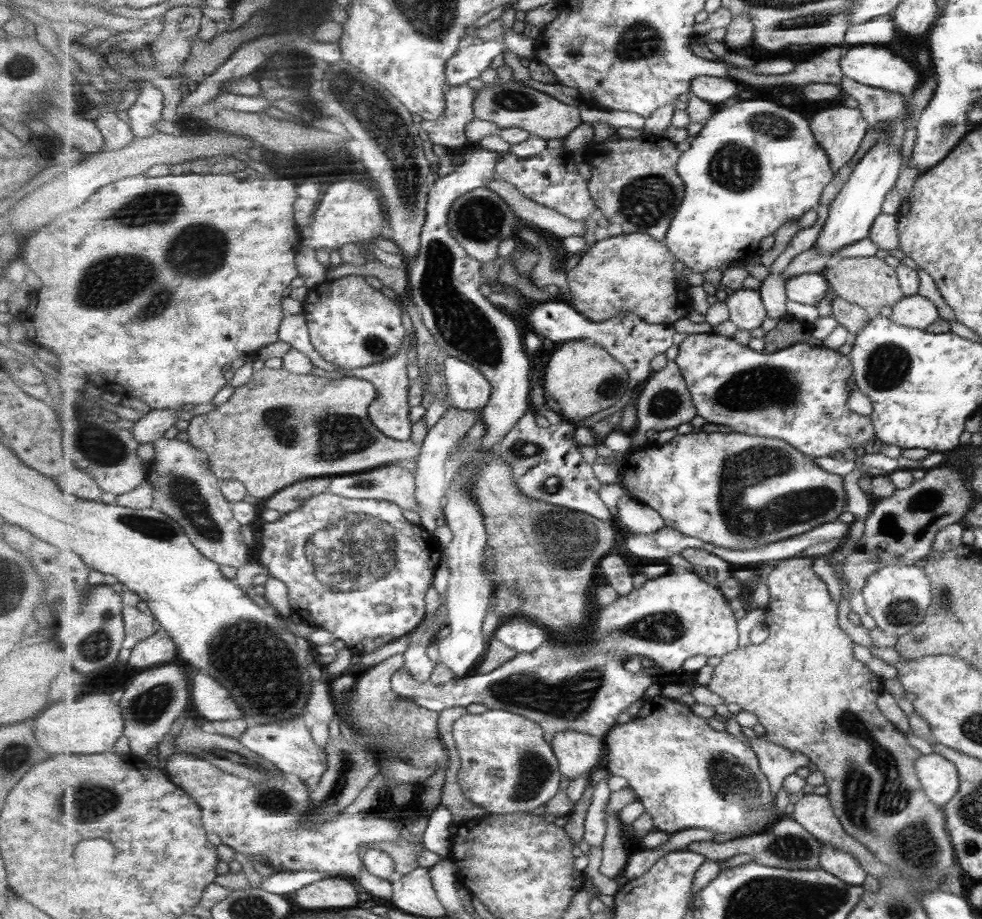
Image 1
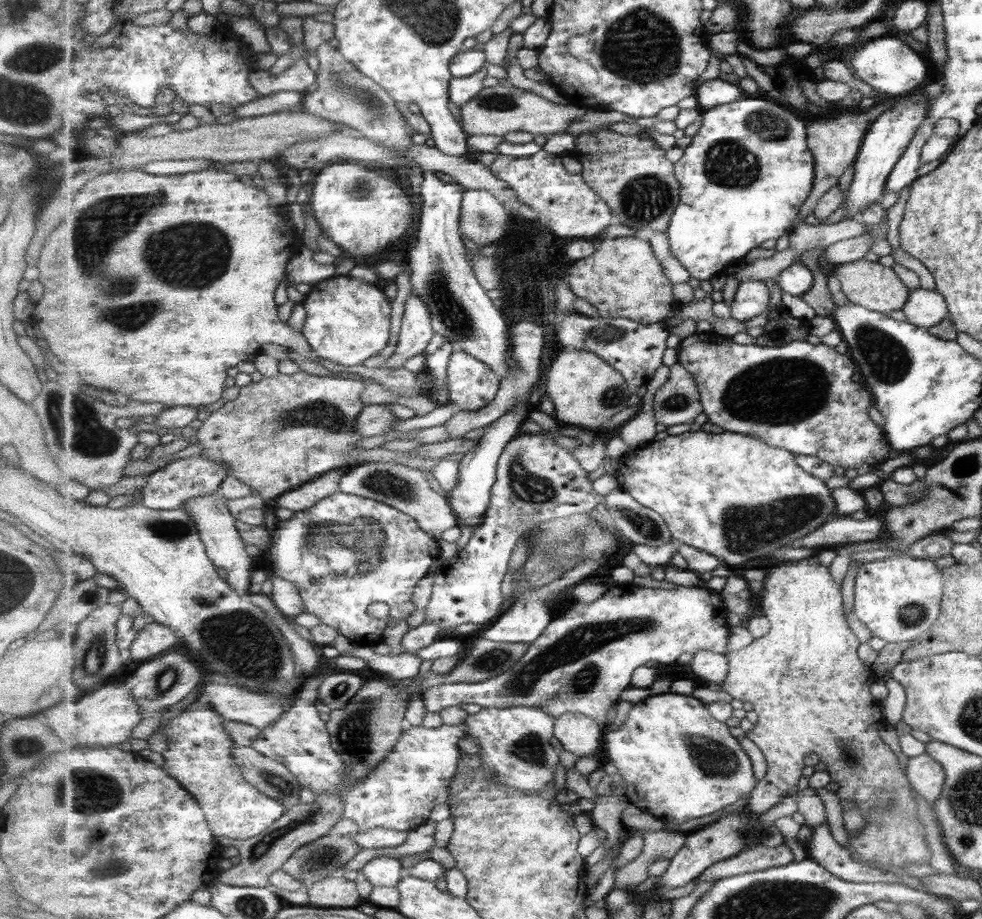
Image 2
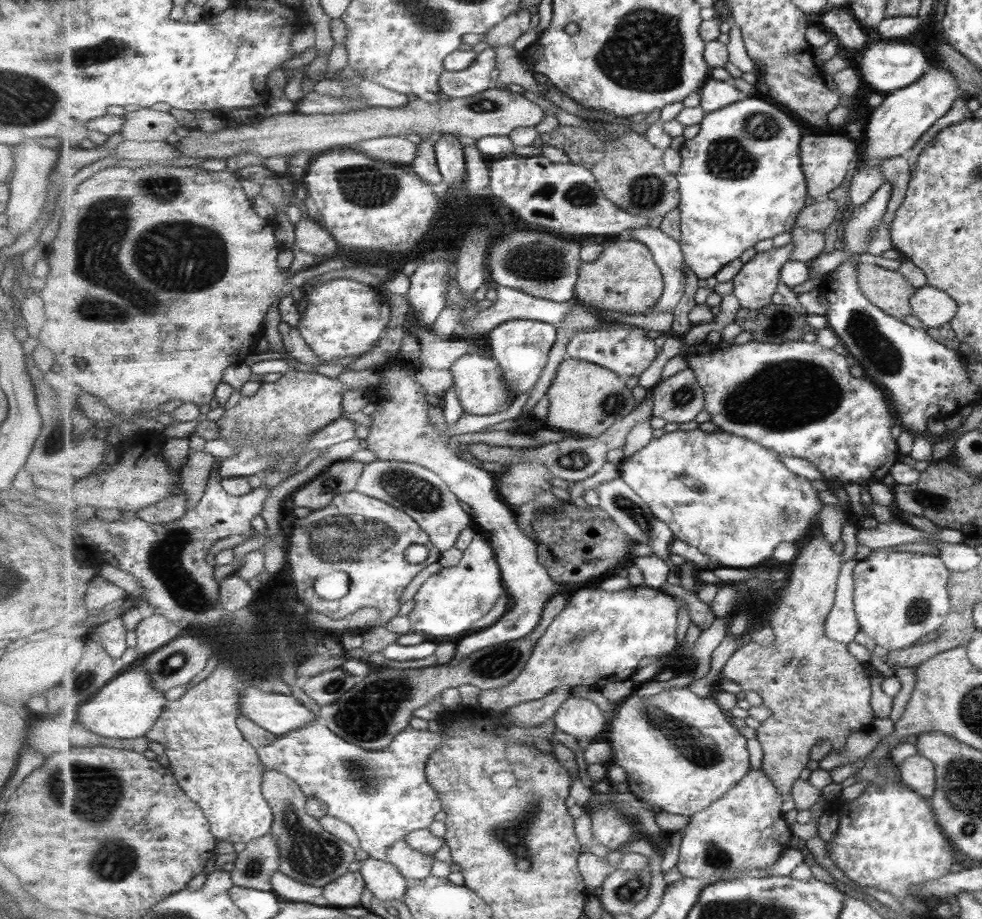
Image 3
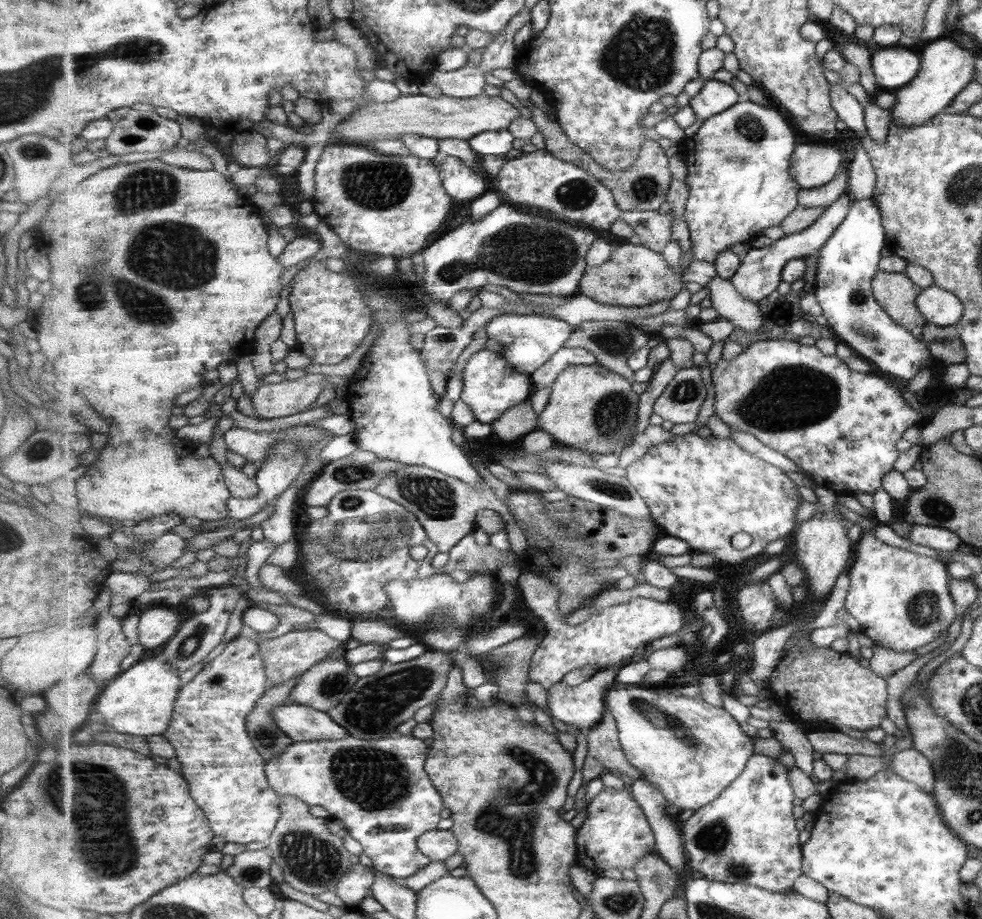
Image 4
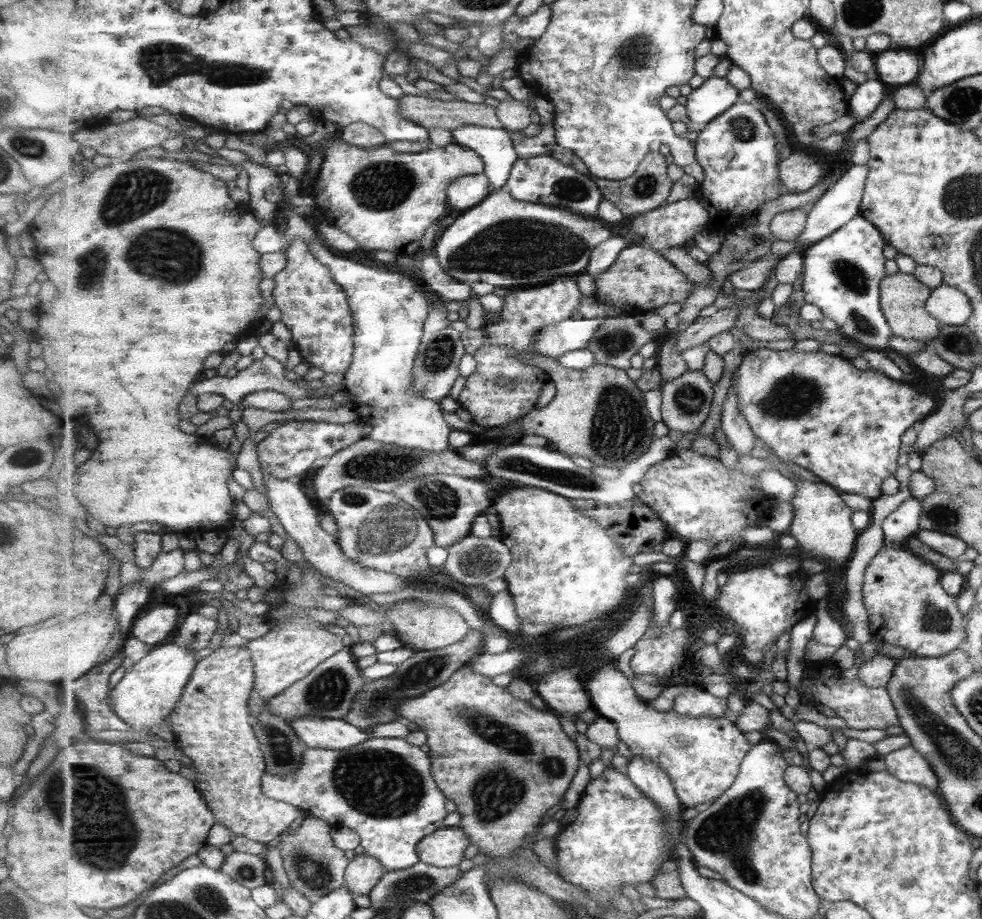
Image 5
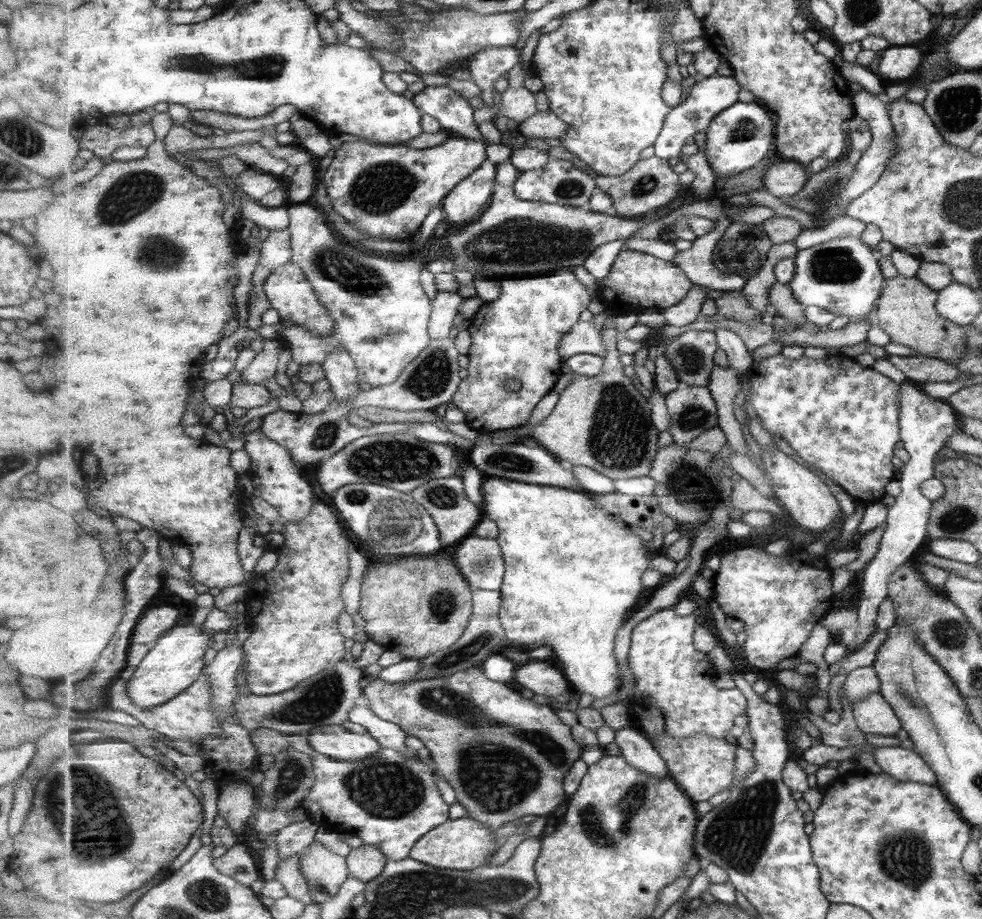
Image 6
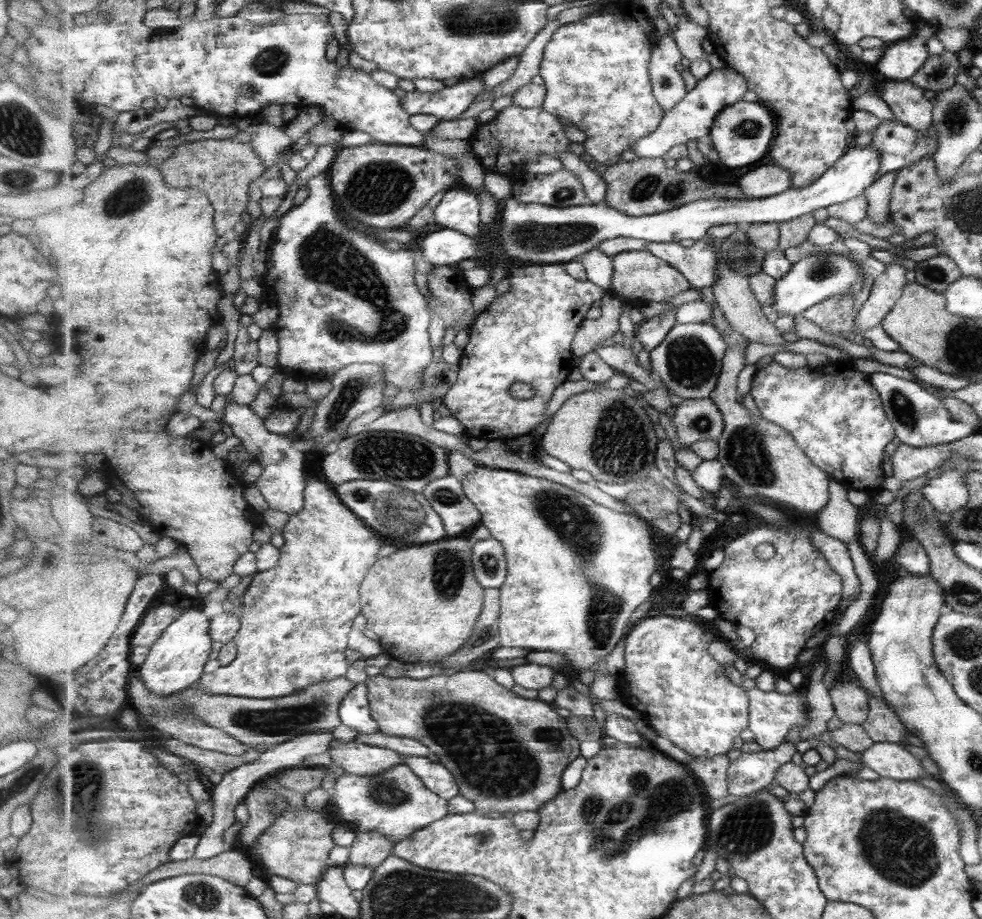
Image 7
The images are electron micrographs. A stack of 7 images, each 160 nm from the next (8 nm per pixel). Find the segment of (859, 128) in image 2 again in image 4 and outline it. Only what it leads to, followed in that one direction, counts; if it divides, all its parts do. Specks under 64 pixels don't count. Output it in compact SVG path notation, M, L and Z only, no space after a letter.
M799 141L792 156L790 171L801 189L815 189L829 184L838 176L843 157L842 146Z

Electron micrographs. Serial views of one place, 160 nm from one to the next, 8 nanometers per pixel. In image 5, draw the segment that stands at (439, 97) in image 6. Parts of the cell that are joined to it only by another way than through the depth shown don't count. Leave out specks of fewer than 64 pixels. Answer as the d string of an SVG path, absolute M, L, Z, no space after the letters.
M462 124L454 128L452 133L459 145L482 156L486 163L484 173L492 182L492 192L501 190L509 180L515 163L520 159L508 129Z

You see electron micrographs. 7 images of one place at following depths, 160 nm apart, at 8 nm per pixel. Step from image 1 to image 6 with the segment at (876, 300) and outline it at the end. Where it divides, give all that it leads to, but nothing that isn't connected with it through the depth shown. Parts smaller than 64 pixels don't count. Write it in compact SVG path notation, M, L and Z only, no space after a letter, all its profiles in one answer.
M895 276L887 279L876 301L875 325L891 340L914 350L917 355L935 357L951 365L966 354L965 327L957 326L938 314L938 291L931 290L917 278Z

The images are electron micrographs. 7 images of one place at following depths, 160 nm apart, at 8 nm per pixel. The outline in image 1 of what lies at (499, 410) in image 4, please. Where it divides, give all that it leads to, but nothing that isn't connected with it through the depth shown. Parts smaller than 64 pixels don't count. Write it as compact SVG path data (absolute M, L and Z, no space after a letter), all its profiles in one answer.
M447 356L444 378L449 387L450 403L455 409L481 411L490 404L494 386L475 365Z

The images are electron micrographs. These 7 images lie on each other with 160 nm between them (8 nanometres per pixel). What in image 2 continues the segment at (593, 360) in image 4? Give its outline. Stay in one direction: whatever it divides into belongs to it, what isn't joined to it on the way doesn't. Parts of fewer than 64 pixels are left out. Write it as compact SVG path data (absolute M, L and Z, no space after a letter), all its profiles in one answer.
M568 314L556 324L556 339L561 349L586 350L598 354L605 362L614 366L625 378L632 389L647 386L655 373L663 366L663 354L667 350L667 337L670 328L666 321L655 324L642 324L630 318L588 317Z

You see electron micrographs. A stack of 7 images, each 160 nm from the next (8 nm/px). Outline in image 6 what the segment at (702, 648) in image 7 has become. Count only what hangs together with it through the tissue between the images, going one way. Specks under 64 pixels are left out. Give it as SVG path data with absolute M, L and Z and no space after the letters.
M666 608L653 614L633 629L633 646L628 659L631 673L635 673L635 705L657 707L665 715L666 732L671 737L689 740L695 735L709 735L713 738L725 739L727 732L733 730L735 720L744 716L748 710L748 699L740 689L721 690L717 688L718 671L711 662L708 653L697 650L694 643L694 632L697 622L683 620L675 608Z

